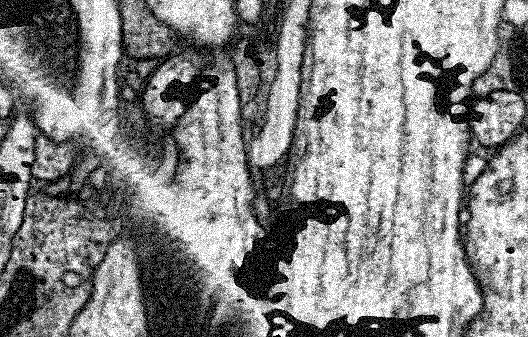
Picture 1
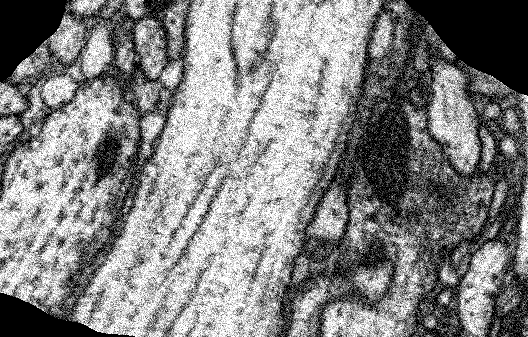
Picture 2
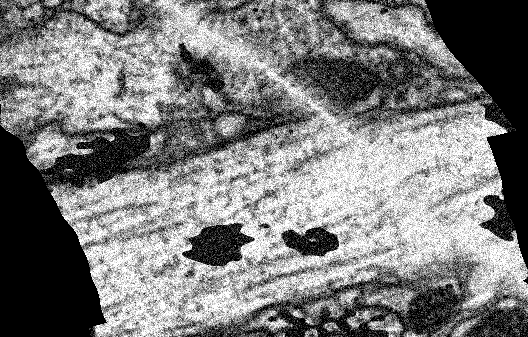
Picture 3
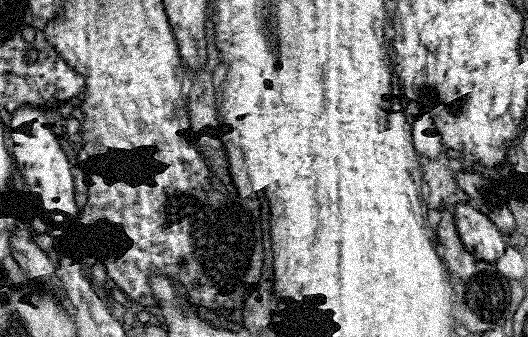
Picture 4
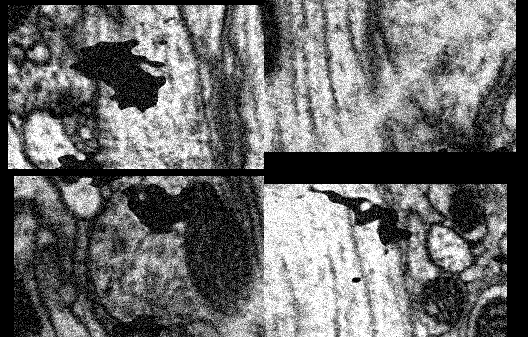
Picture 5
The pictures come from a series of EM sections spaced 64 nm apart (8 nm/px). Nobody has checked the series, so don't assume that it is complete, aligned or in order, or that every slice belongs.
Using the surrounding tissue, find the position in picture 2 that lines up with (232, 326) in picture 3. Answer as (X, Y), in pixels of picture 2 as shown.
(137, 187)

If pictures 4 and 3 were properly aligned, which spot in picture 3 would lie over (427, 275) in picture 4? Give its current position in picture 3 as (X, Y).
(395, 259)

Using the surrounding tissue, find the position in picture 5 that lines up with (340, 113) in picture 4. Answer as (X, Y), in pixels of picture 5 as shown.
(329, 96)

